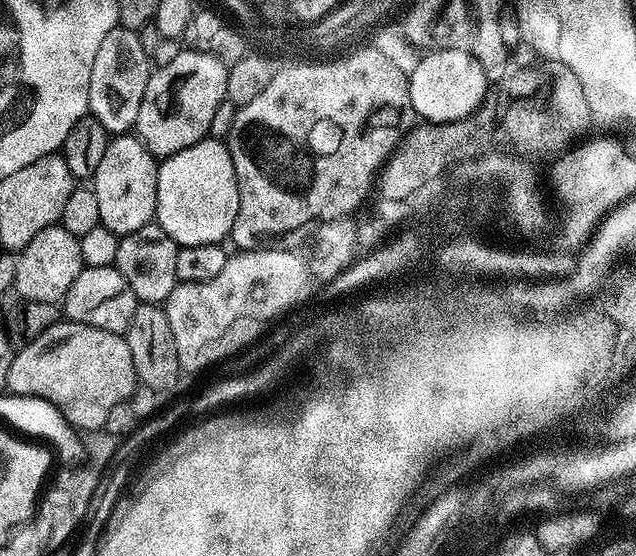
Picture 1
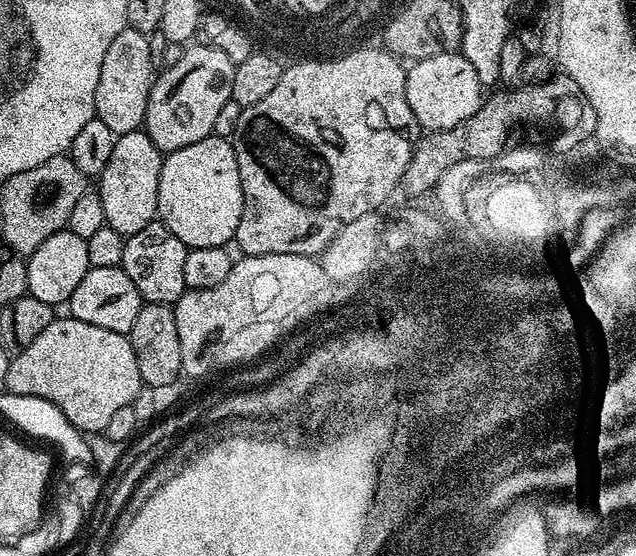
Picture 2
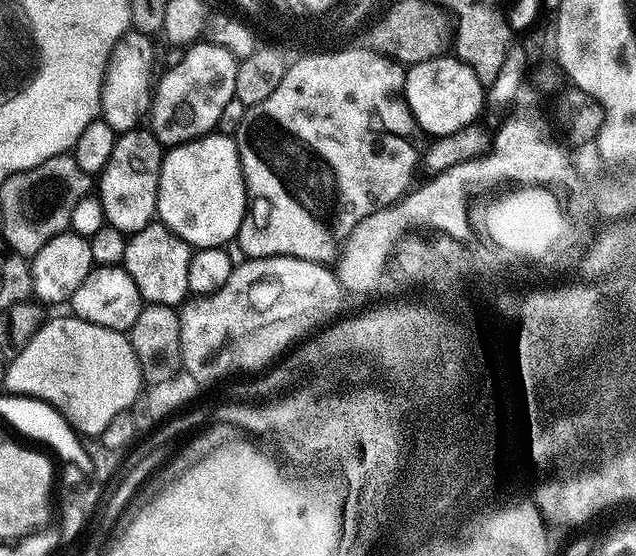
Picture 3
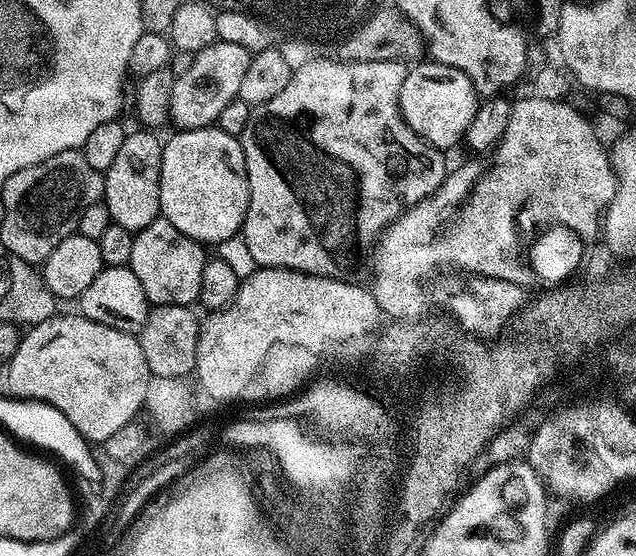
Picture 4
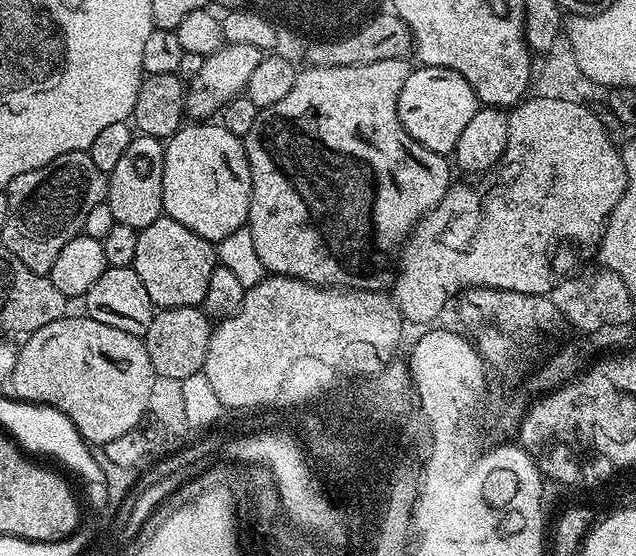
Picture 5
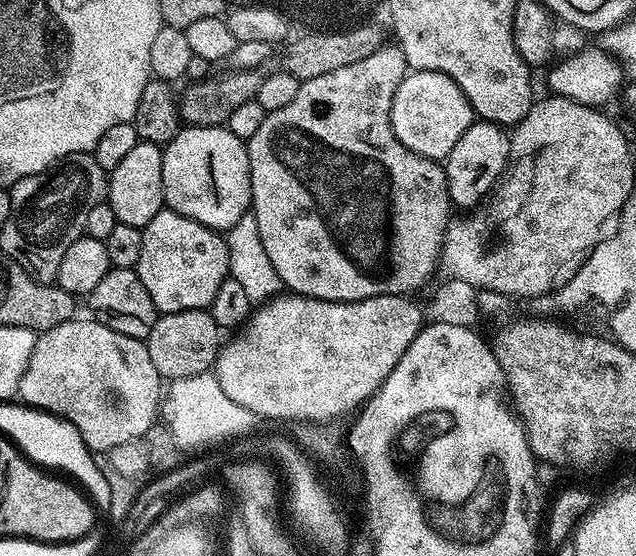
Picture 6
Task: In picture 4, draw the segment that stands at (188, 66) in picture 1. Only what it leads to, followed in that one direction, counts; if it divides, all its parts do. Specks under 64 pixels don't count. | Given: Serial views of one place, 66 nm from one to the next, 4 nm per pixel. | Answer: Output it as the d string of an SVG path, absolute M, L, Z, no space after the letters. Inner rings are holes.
M234 42L211 44L206 46L200 52L196 53L194 62L186 74L176 77L173 88L173 96L170 98L169 114L171 123L176 123L177 129L185 128L207 128L215 125L220 119L222 109L237 99L240 95L240 83L242 77L246 75L246 66L250 66L253 53L242 50L242 46L234 46Z

